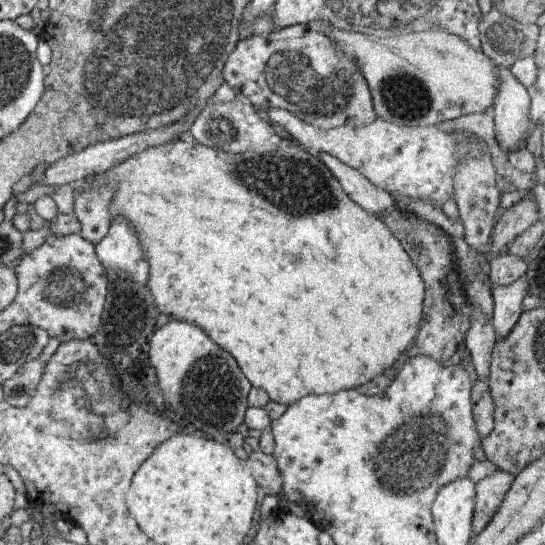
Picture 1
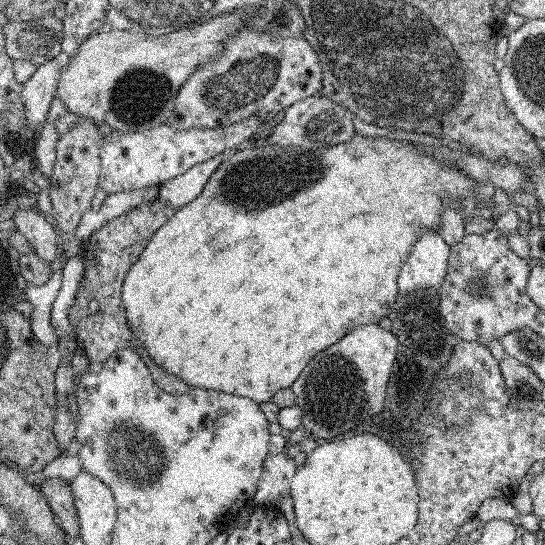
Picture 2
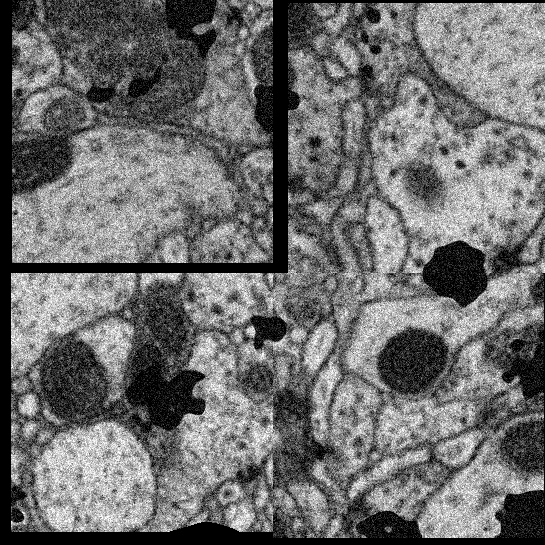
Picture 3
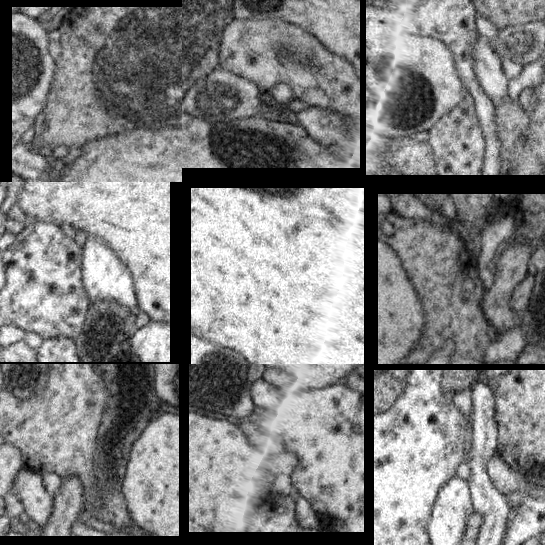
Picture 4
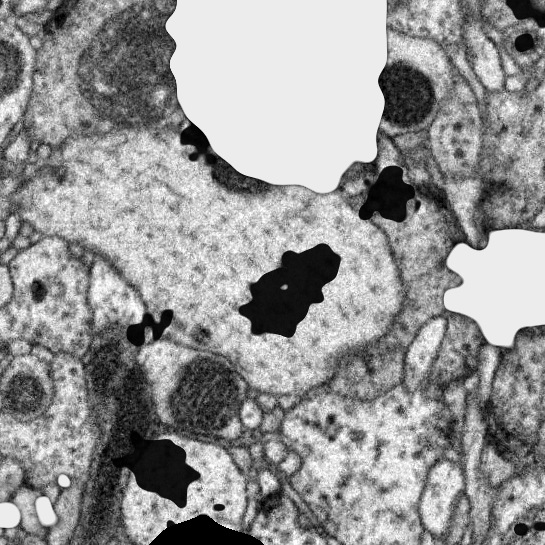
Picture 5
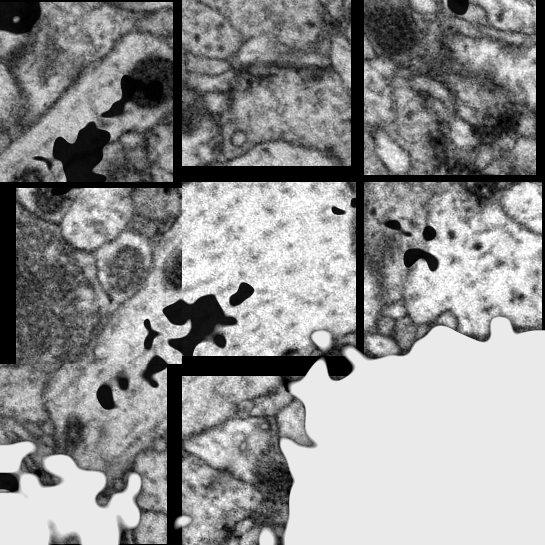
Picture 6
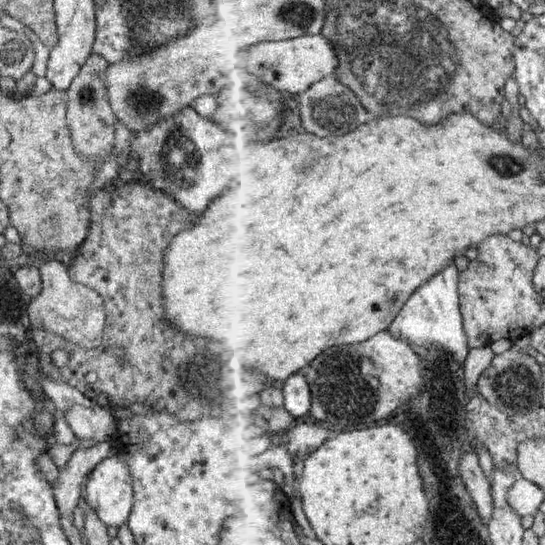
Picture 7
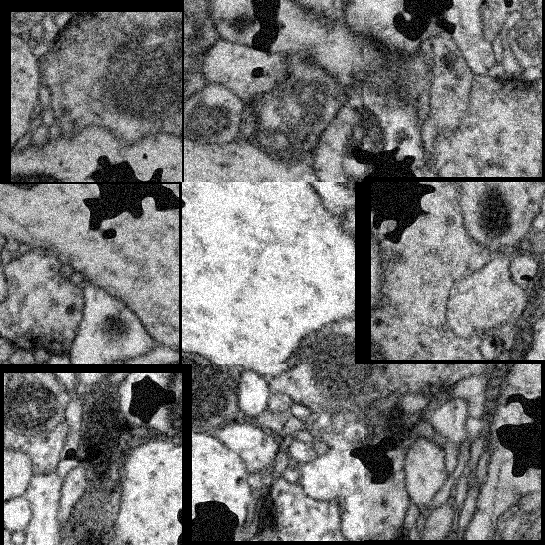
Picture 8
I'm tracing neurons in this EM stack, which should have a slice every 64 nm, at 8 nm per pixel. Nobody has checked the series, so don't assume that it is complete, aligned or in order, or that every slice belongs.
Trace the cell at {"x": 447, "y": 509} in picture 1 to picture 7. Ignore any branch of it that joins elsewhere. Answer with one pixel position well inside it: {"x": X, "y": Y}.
{"x": 111, "y": 492}

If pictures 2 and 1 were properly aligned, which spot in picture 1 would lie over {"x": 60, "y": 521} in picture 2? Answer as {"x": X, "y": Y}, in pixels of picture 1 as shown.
{"x": 484, "y": 521}

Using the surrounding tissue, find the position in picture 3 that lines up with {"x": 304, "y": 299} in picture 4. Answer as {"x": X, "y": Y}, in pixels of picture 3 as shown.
{"x": 540, "y": 32}

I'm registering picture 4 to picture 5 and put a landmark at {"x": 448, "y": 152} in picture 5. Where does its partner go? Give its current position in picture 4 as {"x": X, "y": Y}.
{"x": 447, "y": 154}

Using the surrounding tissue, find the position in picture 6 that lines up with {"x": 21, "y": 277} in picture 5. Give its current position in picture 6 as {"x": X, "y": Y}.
{"x": 157, "y": 501}

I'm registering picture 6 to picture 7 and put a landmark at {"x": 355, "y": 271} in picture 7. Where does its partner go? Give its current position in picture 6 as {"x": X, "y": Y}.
{"x": 235, "y": 344}

